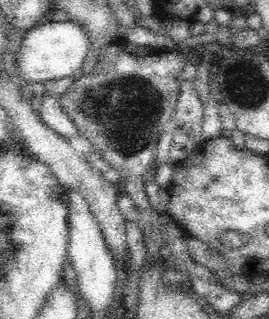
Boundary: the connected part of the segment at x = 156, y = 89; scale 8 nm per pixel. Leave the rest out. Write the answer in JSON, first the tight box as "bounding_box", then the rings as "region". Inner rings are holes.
{"bounding_box":[60,39,188,212],"region":[[[126,39],[113,40],[106,44],[98,58],[92,71],[88,75],[78,74],[75,82],[60,96],[60,106],[64,113],[68,114],[72,124],[78,127],[79,134],[88,139],[92,148],[106,163],[118,170],[121,193],[129,195],[134,207],[145,212],[152,207],[145,192],[146,183],[143,177],[149,168],[156,166],[157,144],[176,112],[180,83],[184,79],[182,73],[188,65],[188,60],[185,59],[185,51],[181,55],[174,55],[172,45],[160,51],[151,46],[134,45]]]}

